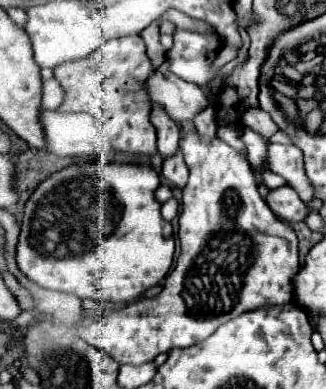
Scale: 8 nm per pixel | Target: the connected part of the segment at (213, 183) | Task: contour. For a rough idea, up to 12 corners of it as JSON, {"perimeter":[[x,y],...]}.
{"perimeter":[[181,136],[181,254],[101,312],[119,364],[291,302],[297,236],[219,136]]}

